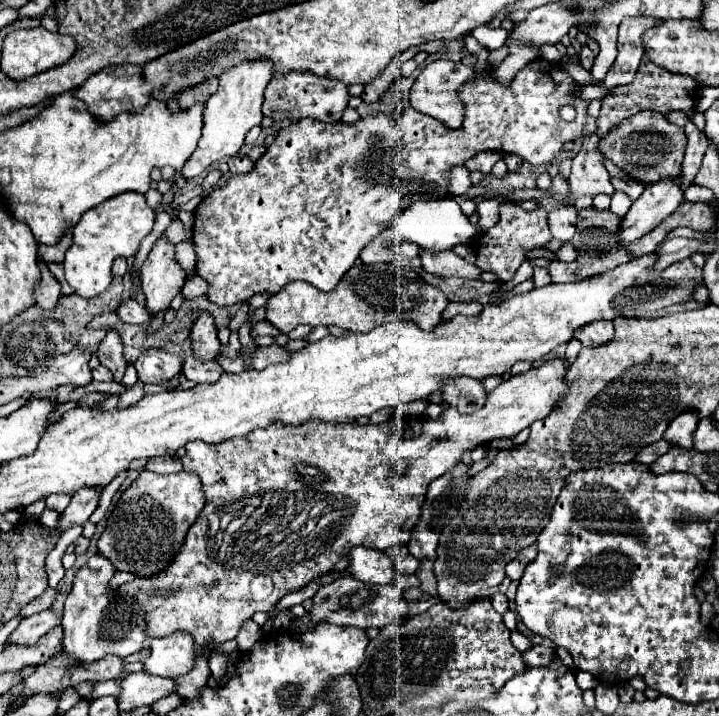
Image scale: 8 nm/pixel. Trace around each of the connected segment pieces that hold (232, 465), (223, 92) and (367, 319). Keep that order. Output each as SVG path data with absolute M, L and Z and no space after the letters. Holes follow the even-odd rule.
M549 358L525 374L511 376L489 392L485 406L473 414L459 414L455 408L447 408L437 420L401 416L399 424L273 424L265 430L251 432L247 438L231 438L217 446L189 442L181 462L185 472L195 472L201 478L205 508L189 528L179 554L175 554L165 570L155 574L155 578L135 576L131 584L118 588L119 594L133 596L141 602L147 612L145 620L151 636L169 636L175 630L185 630L199 646L207 648L233 640L241 624L249 620L255 610L275 610L285 594L297 592L315 578L329 574L353 546L373 546L371 542L375 542L383 526L393 524L411 530L421 514L427 486L459 462L465 450L495 438L513 438L535 420L543 420L551 414L555 402L567 394L567 368L569 362L565 358ZM313 518L315 534L307 534L307 522Z
M255 58L241 62L239 66L231 66L223 70L223 76L219 76L219 88L215 94L209 96L203 112L203 136L199 140L197 150L193 156L187 160L183 166L183 176L187 180L197 178L203 174L213 162L221 160L223 156L235 156L239 148L245 142L247 132L261 124L263 114L261 114L261 104L263 104L263 92L273 76L273 62L269 58Z
M357 260L355 266L337 284L335 292L317 290L307 282L291 282L283 286L275 296L271 296L265 308L265 318L283 334L289 334L299 324L335 324L343 330L369 332L375 326L383 322L393 322L397 318L413 320L423 330L431 330L439 324L437 316L447 308L447 298L441 288L427 284L415 270L397 268L395 264L365 266L361 260Z

